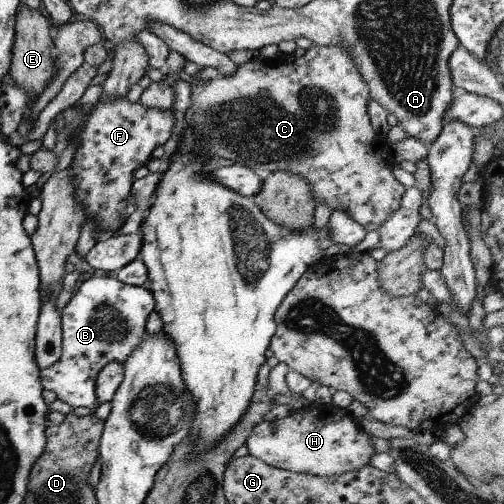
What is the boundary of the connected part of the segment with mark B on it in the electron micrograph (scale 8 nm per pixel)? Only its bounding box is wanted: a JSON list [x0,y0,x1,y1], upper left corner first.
[39,273,154,410]

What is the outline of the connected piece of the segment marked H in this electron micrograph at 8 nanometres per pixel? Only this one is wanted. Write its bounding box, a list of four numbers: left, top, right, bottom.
[244,406,375,477]

